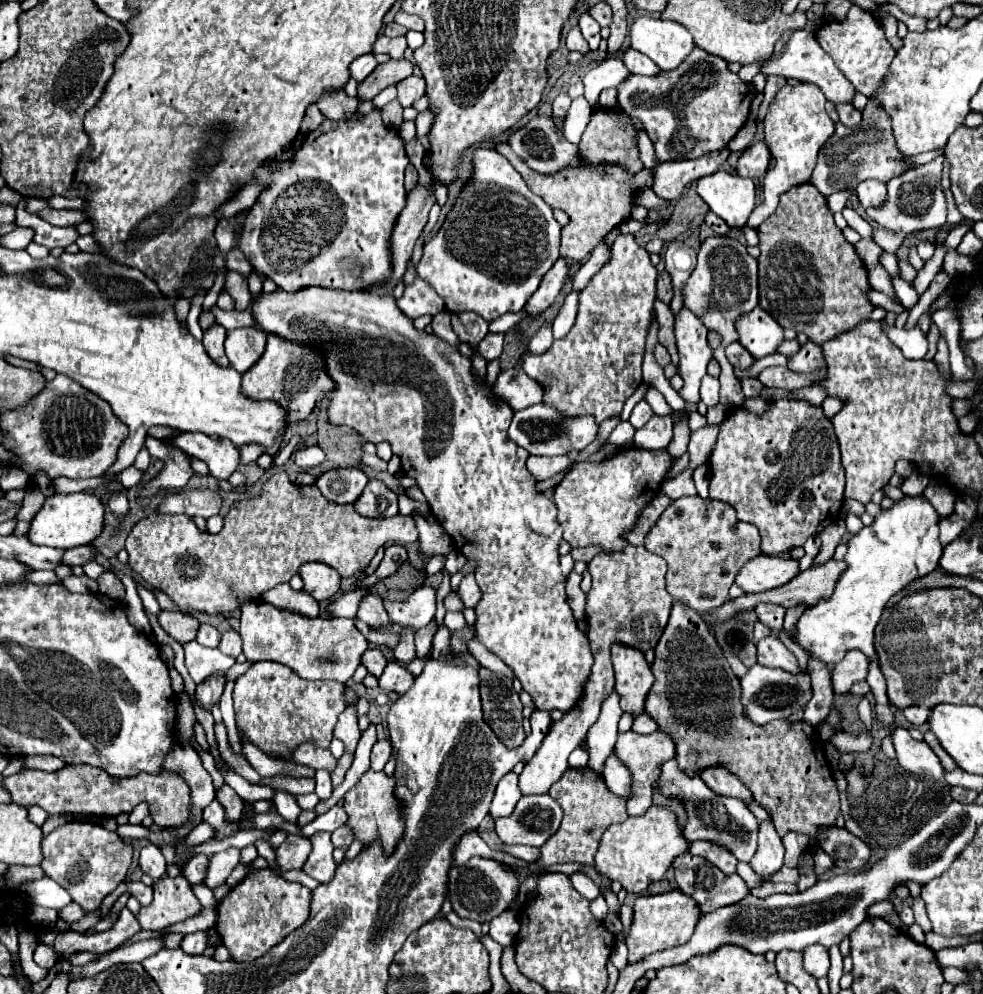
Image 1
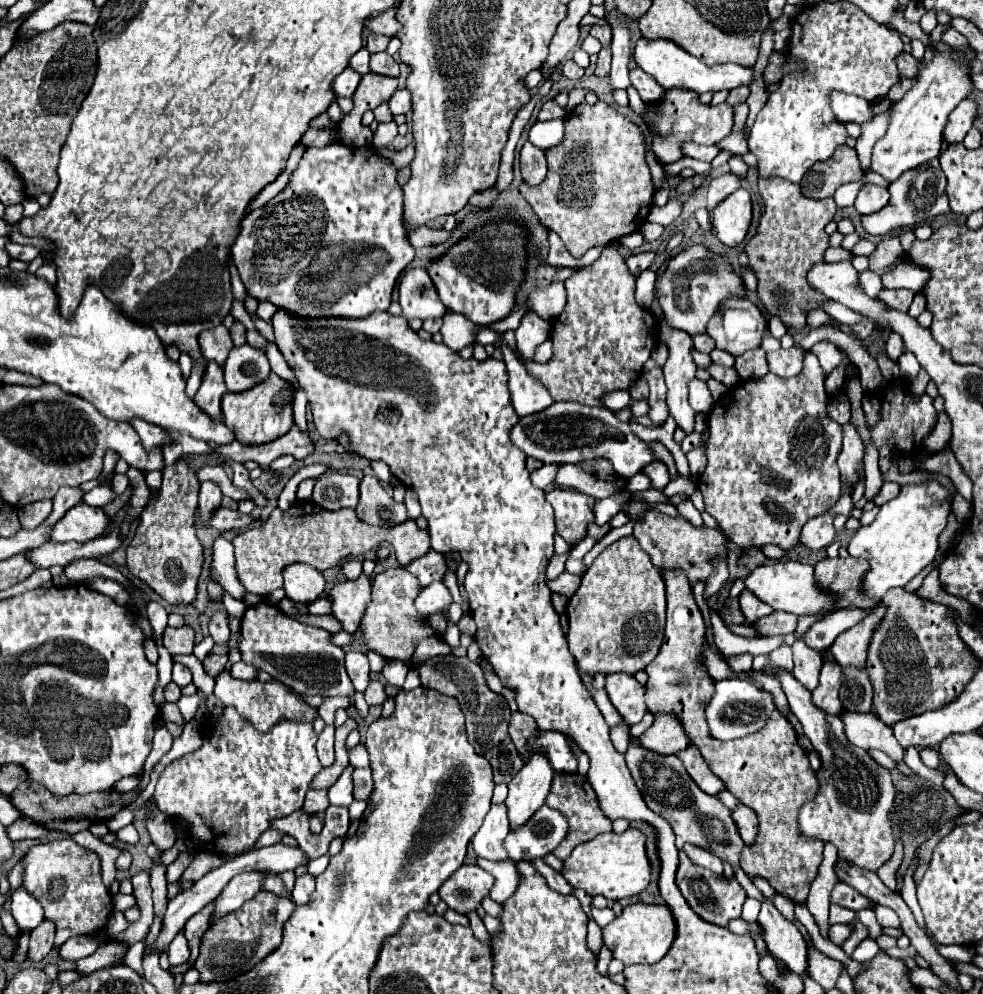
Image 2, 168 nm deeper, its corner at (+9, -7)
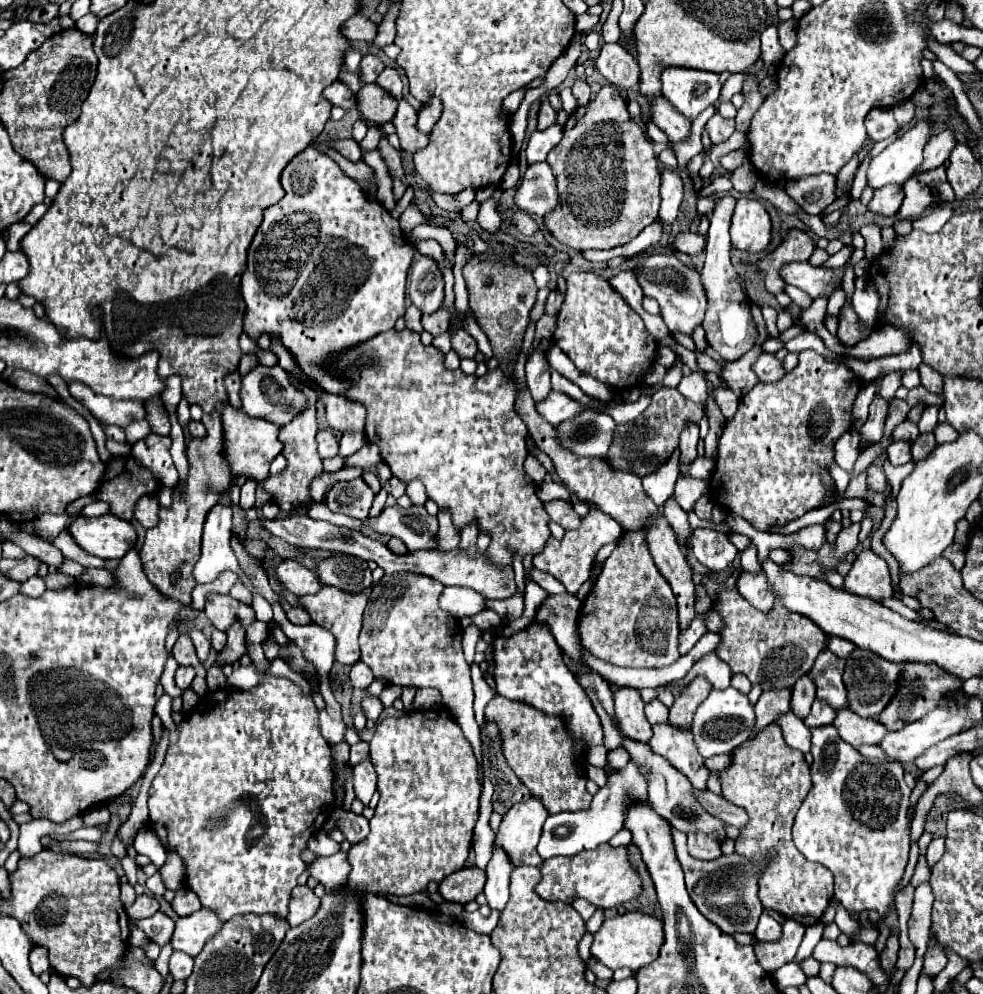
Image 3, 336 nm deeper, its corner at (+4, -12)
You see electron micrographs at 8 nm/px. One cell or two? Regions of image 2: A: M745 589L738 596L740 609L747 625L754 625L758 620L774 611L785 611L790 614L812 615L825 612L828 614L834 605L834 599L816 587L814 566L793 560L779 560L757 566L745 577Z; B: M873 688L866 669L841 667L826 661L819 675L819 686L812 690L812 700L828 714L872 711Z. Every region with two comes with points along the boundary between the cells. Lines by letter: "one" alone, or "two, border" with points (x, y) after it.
A: two, border (744, 590), (750, 591), (773, 611)
B: two, border (844, 667), (843, 682), (838, 691), (844, 710)

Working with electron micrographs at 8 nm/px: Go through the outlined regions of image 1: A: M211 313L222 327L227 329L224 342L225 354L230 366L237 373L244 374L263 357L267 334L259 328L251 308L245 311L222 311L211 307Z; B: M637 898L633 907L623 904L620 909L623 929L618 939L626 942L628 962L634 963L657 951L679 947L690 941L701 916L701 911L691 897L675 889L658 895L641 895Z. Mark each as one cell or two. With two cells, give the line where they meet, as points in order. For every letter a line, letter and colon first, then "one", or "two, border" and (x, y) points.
A: two, border (258, 328), (254, 326), (236, 327), (227, 331)
B: two, border (632, 907), (631, 921), (624, 940)

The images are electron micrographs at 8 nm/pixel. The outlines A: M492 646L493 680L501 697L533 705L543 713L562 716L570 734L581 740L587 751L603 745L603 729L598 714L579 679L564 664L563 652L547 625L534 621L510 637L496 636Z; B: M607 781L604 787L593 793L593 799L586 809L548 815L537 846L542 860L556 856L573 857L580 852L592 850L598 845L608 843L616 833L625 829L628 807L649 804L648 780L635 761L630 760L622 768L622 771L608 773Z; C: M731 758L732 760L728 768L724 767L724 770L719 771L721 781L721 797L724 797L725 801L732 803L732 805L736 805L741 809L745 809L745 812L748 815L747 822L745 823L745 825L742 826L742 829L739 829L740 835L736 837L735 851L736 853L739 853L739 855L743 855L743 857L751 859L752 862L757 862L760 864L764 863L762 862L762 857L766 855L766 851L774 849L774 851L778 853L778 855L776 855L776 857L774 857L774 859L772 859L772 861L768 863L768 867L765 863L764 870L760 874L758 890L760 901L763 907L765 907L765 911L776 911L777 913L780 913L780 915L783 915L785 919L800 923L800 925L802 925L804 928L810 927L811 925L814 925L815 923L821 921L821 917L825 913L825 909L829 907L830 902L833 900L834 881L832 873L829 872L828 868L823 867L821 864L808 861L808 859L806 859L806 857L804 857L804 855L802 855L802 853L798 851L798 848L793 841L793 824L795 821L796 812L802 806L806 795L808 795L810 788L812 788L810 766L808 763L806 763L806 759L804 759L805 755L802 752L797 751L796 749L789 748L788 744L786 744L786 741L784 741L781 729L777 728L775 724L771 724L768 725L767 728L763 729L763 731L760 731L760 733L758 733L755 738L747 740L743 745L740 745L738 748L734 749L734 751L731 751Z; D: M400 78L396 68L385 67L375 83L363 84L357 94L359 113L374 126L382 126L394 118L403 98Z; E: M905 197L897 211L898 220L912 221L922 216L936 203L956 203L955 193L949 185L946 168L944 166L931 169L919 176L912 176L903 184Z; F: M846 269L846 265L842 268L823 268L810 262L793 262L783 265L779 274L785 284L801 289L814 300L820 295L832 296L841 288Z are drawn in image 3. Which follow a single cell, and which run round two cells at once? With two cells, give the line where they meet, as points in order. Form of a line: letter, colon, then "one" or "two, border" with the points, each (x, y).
A: one
B: one
C: one
D: two, border (375, 81), (386, 91), (398, 100)
E: one
F: one

